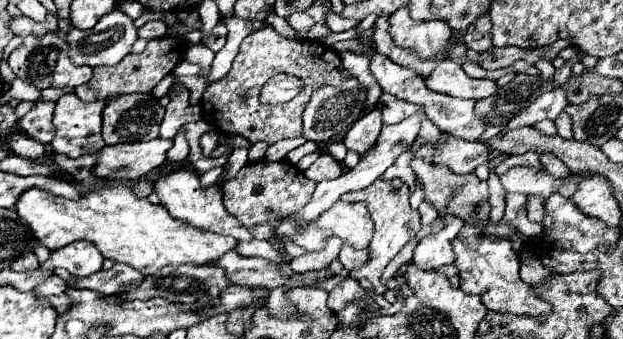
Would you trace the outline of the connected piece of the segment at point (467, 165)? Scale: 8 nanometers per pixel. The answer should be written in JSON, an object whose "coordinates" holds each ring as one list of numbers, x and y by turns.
{"coordinates":[[448,133,444,135,446,135,444,143,424,145,416,151,416,155,428,163,446,165,450,171,458,175,474,173,474,169,482,165,490,155,490,149,478,141,466,141]]}

